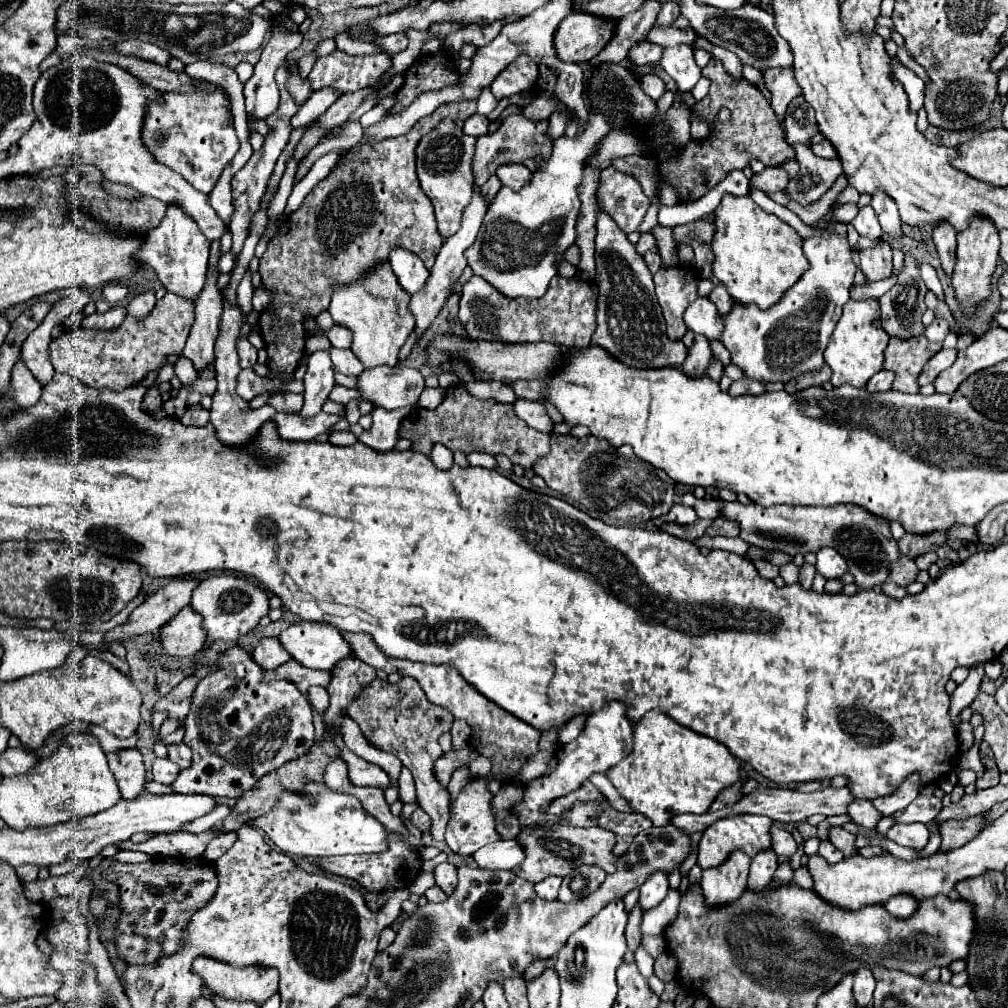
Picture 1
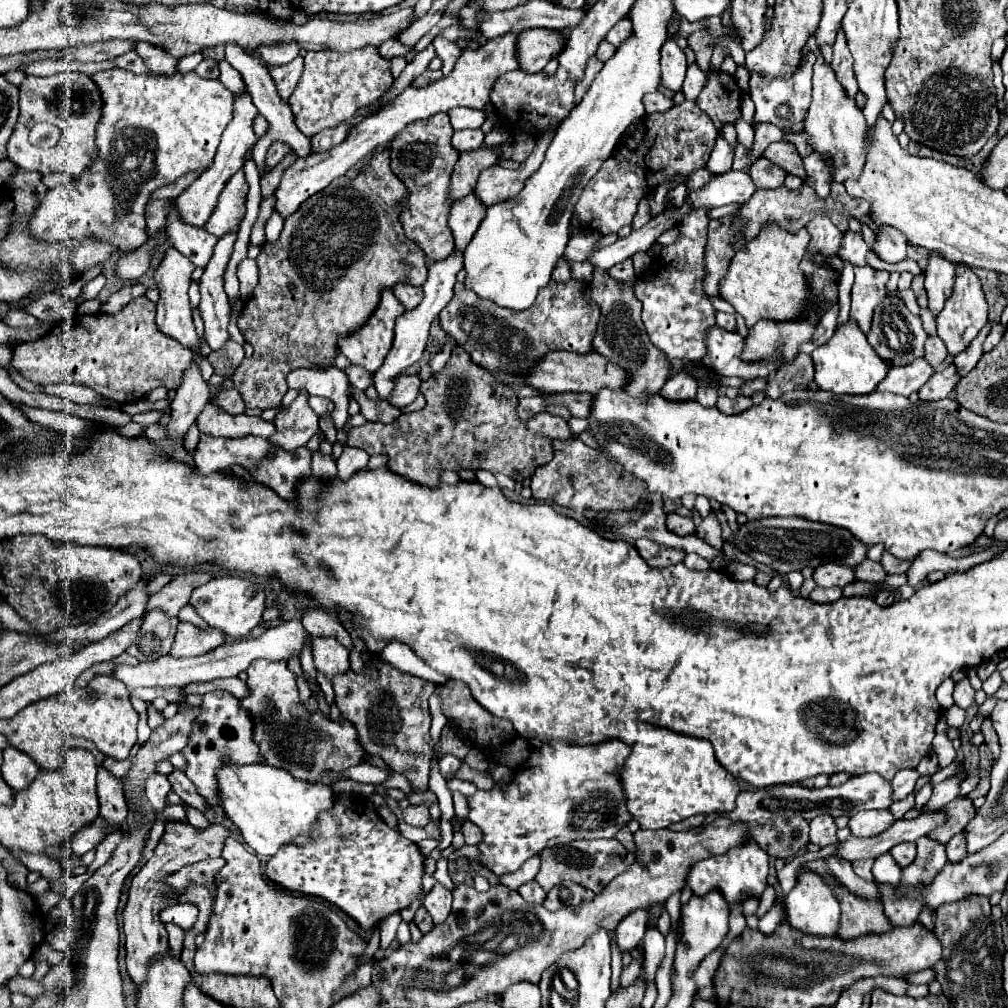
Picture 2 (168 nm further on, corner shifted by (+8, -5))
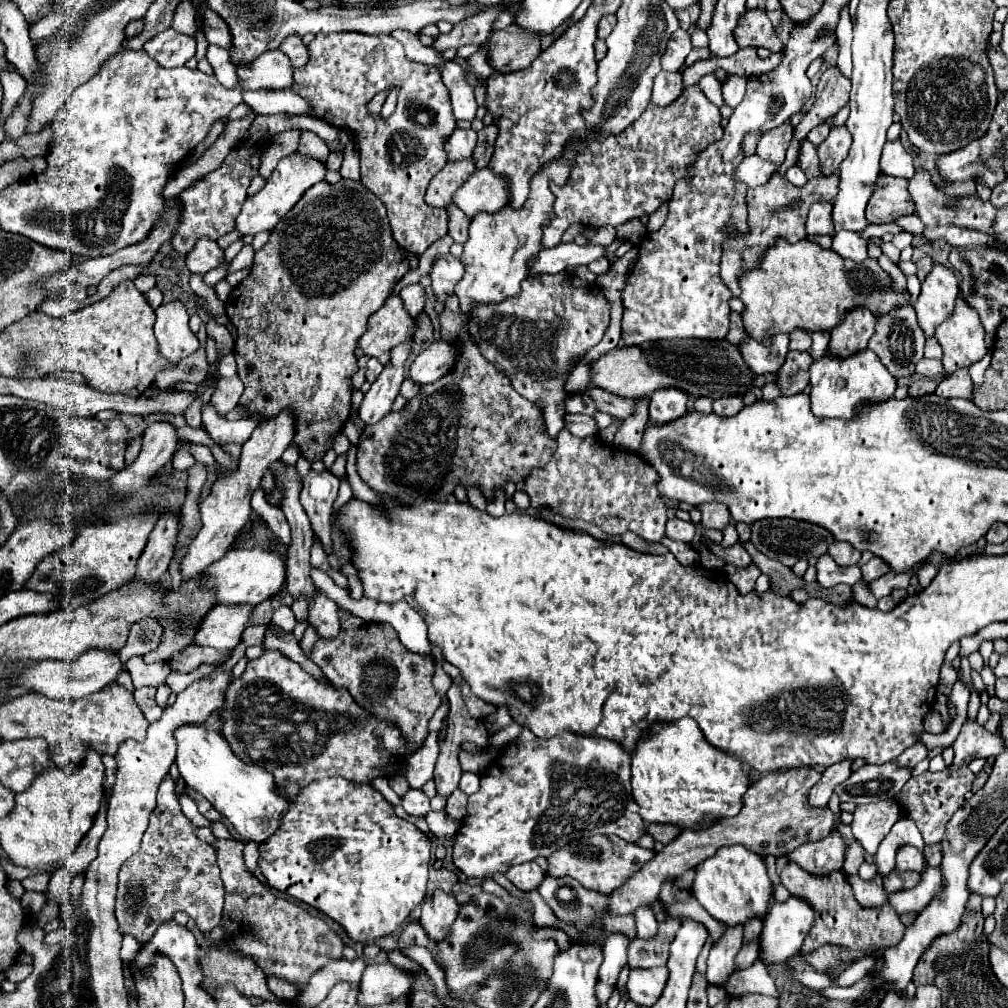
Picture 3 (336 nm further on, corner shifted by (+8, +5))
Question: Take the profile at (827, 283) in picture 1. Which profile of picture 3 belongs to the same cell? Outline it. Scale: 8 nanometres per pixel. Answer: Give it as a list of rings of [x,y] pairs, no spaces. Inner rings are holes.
[[[818,201],[810,207],[806,219],[806,235],[832,235],[834,221],[832,221],[832,205],[826,201]]]

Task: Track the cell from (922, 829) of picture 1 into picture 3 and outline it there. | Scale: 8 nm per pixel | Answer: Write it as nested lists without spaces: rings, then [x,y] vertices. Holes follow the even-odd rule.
[[[902,845],[896,853],[896,869],[904,871],[922,871],[924,867],[924,855],[912,845]]]

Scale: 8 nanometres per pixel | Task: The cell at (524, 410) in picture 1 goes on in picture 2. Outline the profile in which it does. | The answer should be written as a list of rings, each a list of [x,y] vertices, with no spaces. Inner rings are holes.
[[[538,413],[526,425],[532,433],[538,433],[538,435],[544,435],[544,437],[550,437],[550,439],[570,439],[572,437],[568,421],[564,421],[558,415]]]

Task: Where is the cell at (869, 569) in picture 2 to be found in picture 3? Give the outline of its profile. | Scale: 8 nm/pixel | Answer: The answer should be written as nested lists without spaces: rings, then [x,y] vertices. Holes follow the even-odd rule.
[[[838,541],[834,547],[830,547],[830,555],[834,559],[838,559],[840,565],[858,565],[858,561],[862,557],[862,553],[846,541]]]

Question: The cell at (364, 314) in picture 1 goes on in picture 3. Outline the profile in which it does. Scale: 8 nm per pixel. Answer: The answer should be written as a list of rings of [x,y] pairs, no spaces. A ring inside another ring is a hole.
[[[390,295],[386,303],[368,319],[368,331],[358,339],[358,347],[364,351],[364,355],[386,363],[390,359],[390,349],[406,341],[410,331],[410,313],[406,313],[398,295]]]

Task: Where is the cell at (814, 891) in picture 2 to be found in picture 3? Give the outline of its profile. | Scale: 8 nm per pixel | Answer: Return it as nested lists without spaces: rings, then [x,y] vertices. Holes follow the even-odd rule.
[[[790,895],[788,901],[784,903],[774,903],[772,909],[768,911],[766,919],[764,919],[764,929],[760,933],[760,961],[762,963],[780,963],[784,959],[790,959],[796,951],[800,951],[810,927],[814,925],[816,919],[816,909],[808,903],[802,901],[802,897],[794,897]]]

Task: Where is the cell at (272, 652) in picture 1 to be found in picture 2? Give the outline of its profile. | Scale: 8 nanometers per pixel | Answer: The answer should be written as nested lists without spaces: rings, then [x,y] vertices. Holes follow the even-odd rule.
[[[254,661],[248,667],[248,695],[240,699],[242,707],[246,707],[246,711],[250,711],[250,719],[254,719],[254,743],[258,743],[258,753],[264,755],[264,763],[272,765],[272,767],[282,767],[286,771],[290,771],[290,775],[294,775],[300,781],[310,781],[310,783],[322,783],[332,787],[336,781],[340,781],[338,775],[342,775],[348,767],[354,767],[362,761],[366,761],[370,755],[360,747],[358,741],[358,733],[354,729],[354,725],[348,719],[340,721],[332,721],[330,717],[326,717],[322,711],[308,711],[308,721],[300,721],[296,719],[296,695],[298,695],[298,683],[296,683],[296,675],[286,667],[286,661]],[[320,733],[324,735],[324,739],[328,739],[332,743],[332,749],[320,749]]]

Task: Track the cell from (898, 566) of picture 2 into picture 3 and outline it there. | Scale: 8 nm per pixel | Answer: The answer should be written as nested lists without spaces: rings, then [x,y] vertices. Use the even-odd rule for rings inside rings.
[[[872,557],[866,565],[862,565],[862,577],[866,581],[874,581],[890,571],[890,565],[882,557]]]

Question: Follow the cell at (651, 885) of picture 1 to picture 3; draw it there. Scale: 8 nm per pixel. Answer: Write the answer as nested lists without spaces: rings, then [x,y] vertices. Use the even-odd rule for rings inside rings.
[[[612,933],[604,941],[604,961],[600,967],[600,981],[598,981],[598,1001],[600,1005],[608,1001],[612,985],[618,981],[618,975],[628,959],[628,945],[630,937],[624,933]]]

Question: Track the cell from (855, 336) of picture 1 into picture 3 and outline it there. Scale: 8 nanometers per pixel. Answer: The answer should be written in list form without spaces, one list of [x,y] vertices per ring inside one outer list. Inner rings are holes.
[[[870,349],[858,351],[850,357],[824,353],[810,367],[810,383],[812,383],[810,391],[812,411],[818,417],[840,417],[840,419],[854,417],[856,409],[862,407],[864,403],[874,403],[892,397],[896,389],[894,377],[884,369],[882,361],[878,361],[878,355],[874,355],[874,351]]]

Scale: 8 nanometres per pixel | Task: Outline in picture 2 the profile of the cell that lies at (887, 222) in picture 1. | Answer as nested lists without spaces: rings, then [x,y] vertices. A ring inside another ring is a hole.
[[[880,227],[880,235],[876,235],[876,243],[874,243],[874,251],[878,253],[880,259],[888,261],[888,263],[898,263],[906,259],[906,247],[908,247],[908,239],[904,239],[902,233],[898,233],[892,227]]]

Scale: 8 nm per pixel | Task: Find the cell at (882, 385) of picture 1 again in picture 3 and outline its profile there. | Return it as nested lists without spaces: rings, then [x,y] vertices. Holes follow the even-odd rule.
[[[922,359],[922,361],[916,363],[916,373],[920,373],[922,377],[936,377],[938,373],[942,373],[942,363]]]

